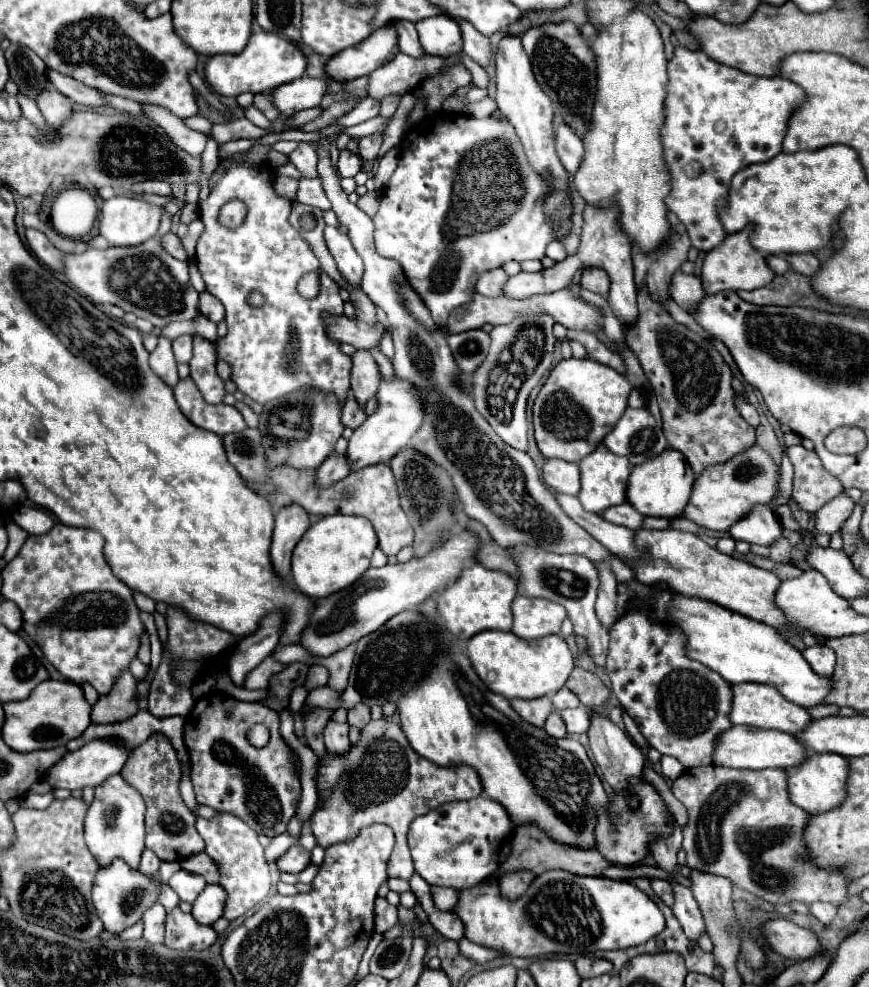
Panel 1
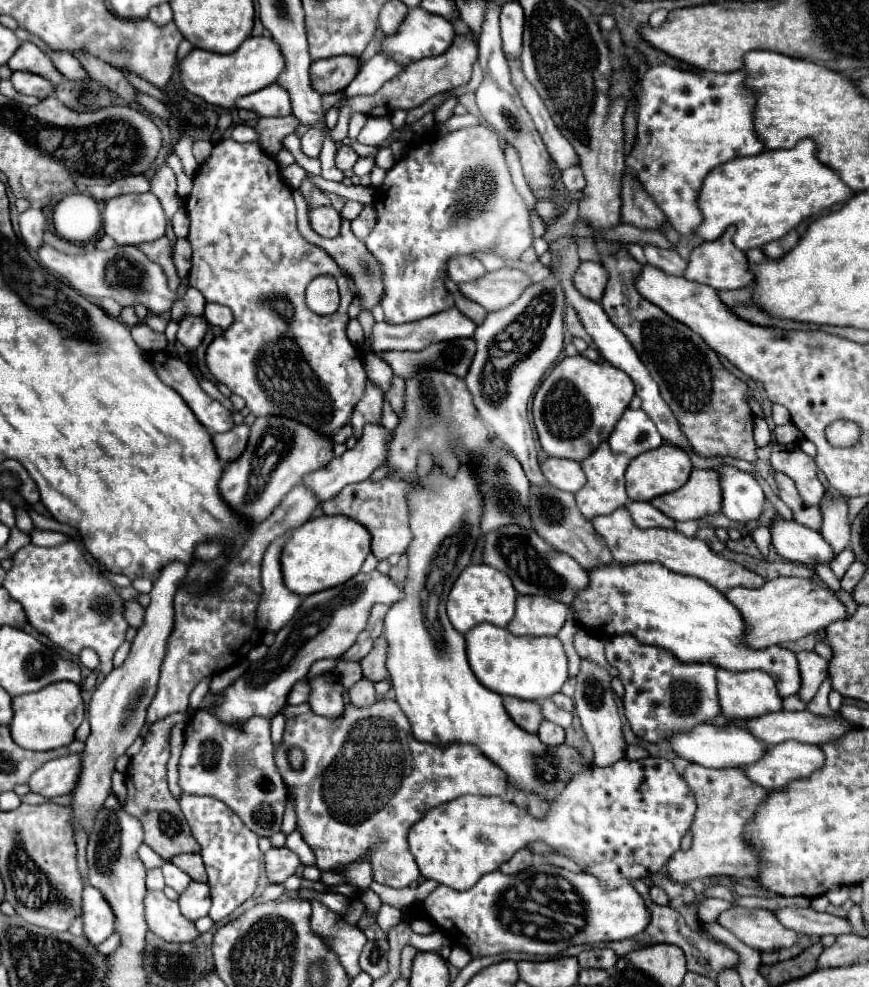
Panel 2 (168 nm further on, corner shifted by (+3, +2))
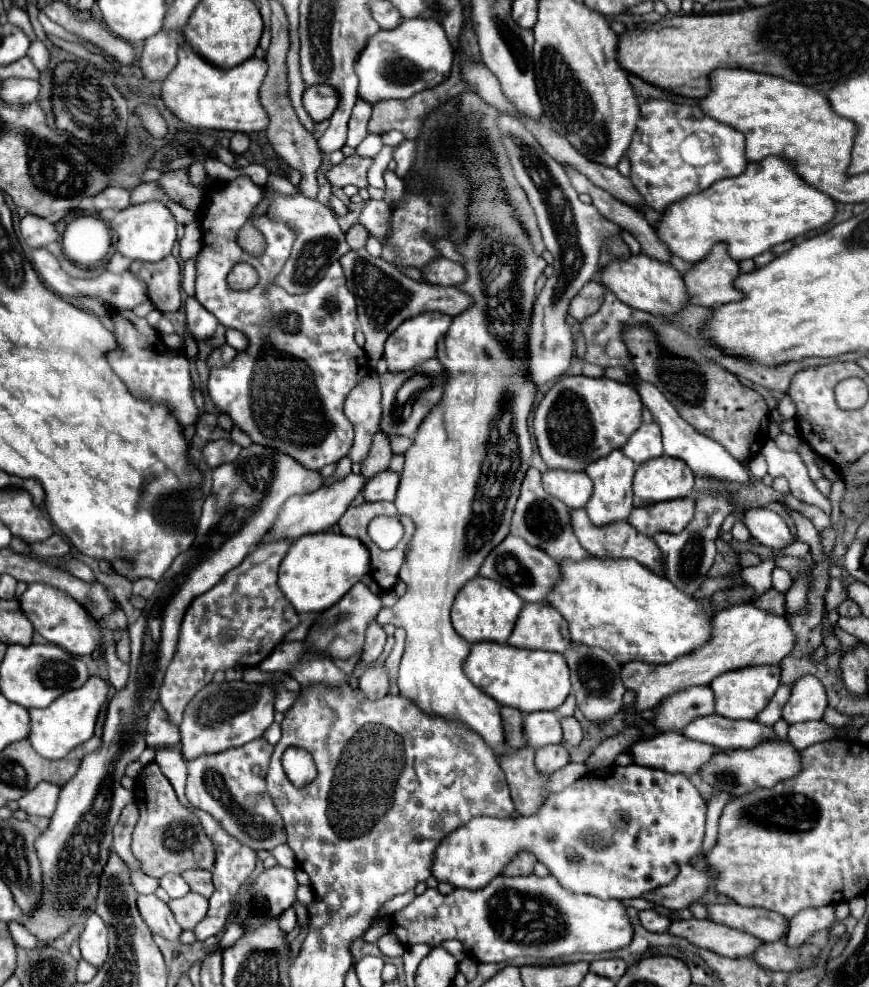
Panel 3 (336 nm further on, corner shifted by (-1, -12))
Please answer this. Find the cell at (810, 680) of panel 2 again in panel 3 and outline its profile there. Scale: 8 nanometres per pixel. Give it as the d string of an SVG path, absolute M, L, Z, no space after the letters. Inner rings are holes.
M803 676L793 684L791 698L783 706L783 720L787 724L821 720L827 708L827 696L823 684L815 676Z

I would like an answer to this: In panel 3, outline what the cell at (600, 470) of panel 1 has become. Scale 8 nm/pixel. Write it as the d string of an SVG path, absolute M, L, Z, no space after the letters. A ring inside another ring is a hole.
M621 450L611 452L609 456L603 456L595 462L591 462L585 472L587 476L593 480L593 496L589 498L585 510L591 518L593 524L609 524L609 522L617 522L617 520L627 520L629 512L633 510L633 490L631 490L631 482L633 482L633 474L637 470L637 464L633 460L629 460Z

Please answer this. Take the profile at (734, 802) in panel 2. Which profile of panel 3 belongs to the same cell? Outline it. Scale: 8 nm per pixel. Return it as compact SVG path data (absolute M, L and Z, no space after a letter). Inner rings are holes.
M687 864L679 870L679 874L671 884L659 886L643 898L653 904L661 904L669 910L683 910L693 902L697 902L709 888L711 888L709 876L697 870L695 866Z

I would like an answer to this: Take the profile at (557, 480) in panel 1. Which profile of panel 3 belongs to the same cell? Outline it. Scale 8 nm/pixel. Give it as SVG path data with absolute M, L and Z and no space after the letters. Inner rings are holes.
M547 470L543 474L543 486L569 508L583 508L593 492L591 478L585 472L571 470Z

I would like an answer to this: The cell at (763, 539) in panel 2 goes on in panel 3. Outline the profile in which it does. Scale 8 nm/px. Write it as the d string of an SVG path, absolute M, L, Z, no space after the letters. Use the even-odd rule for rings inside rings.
M775 567L772 572L772 586L781 593L786 593L793 581L788 571Z

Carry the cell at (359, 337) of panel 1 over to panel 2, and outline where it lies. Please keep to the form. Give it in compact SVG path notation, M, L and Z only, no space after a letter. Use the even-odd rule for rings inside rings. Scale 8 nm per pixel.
M449 308L445 312L433 314L429 318L417 320L417 322L405 322L405 324L391 324L391 322L375 322L369 344L375 352L387 352L387 350L423 350L435 342L443 342L443 340L453 340L453 338L471 338L475 332L475 322L471 318L467 318L461 310L457 308Z

